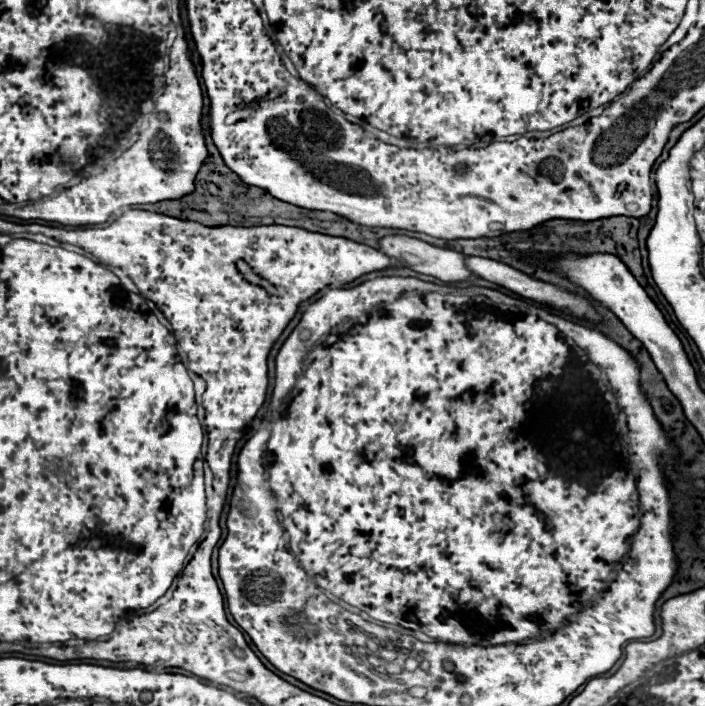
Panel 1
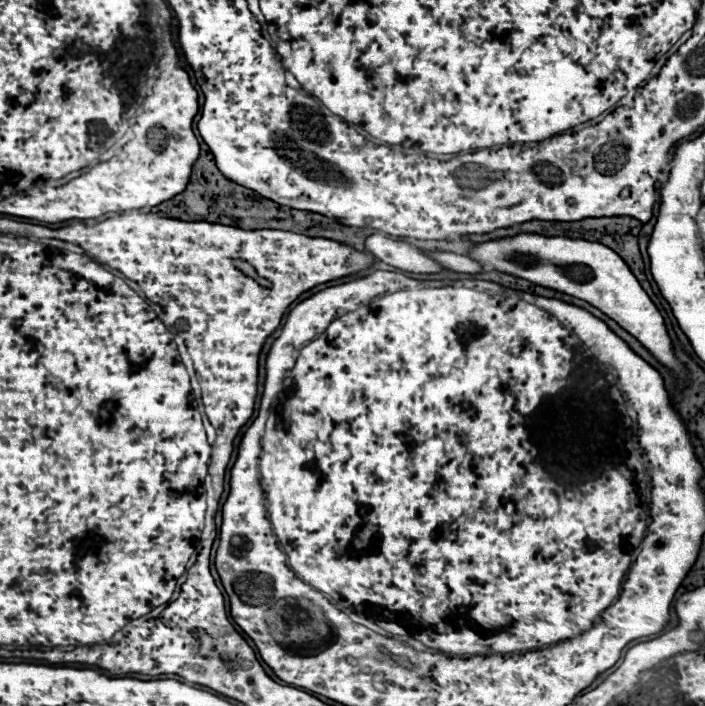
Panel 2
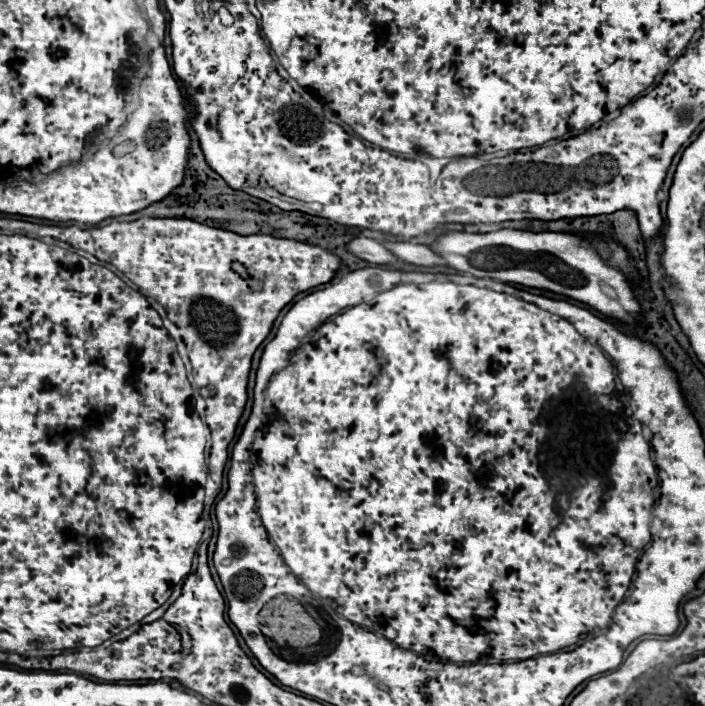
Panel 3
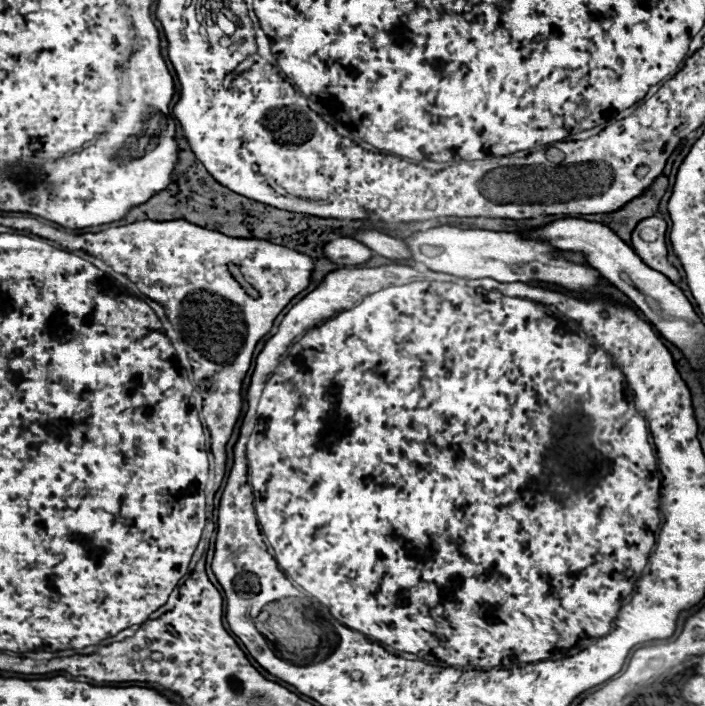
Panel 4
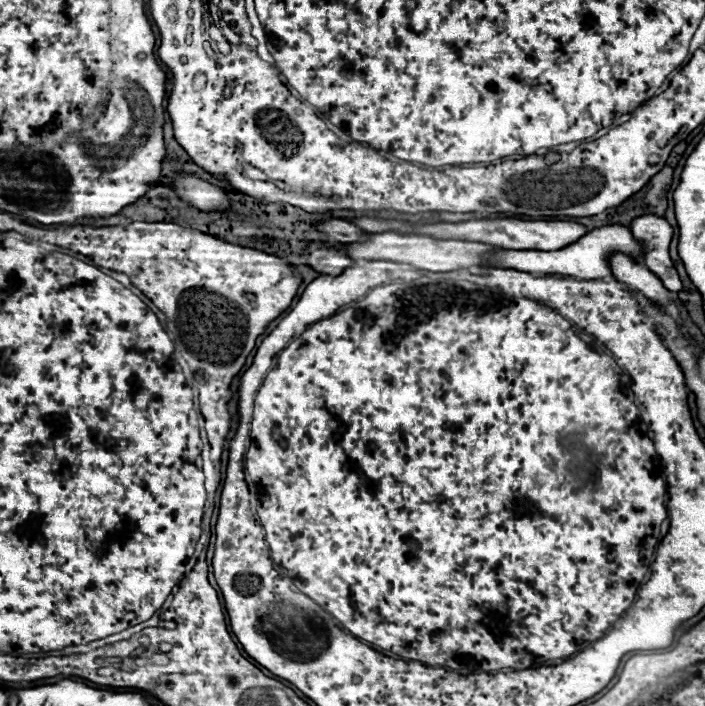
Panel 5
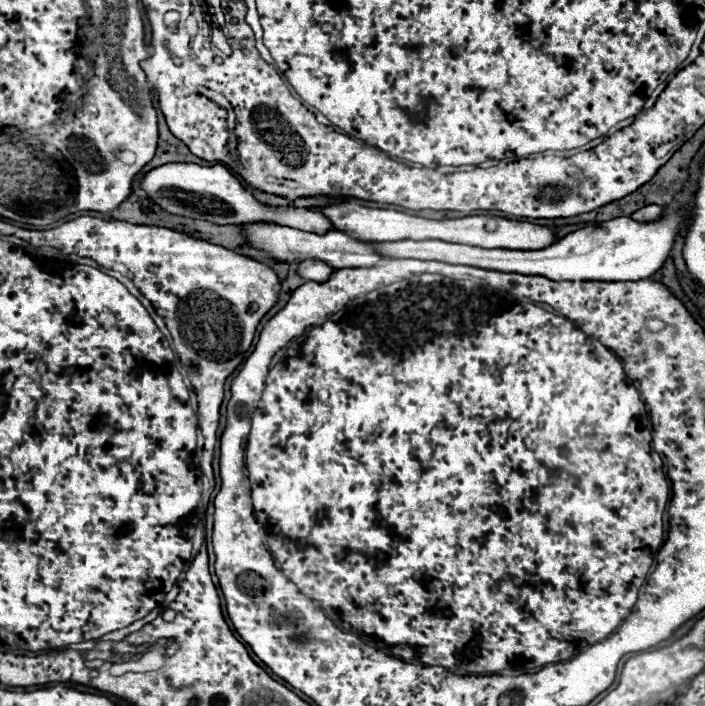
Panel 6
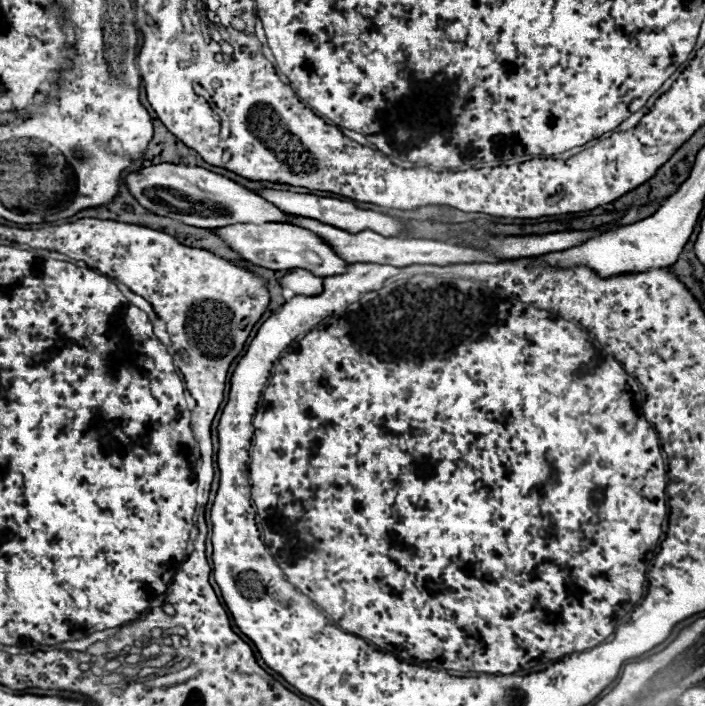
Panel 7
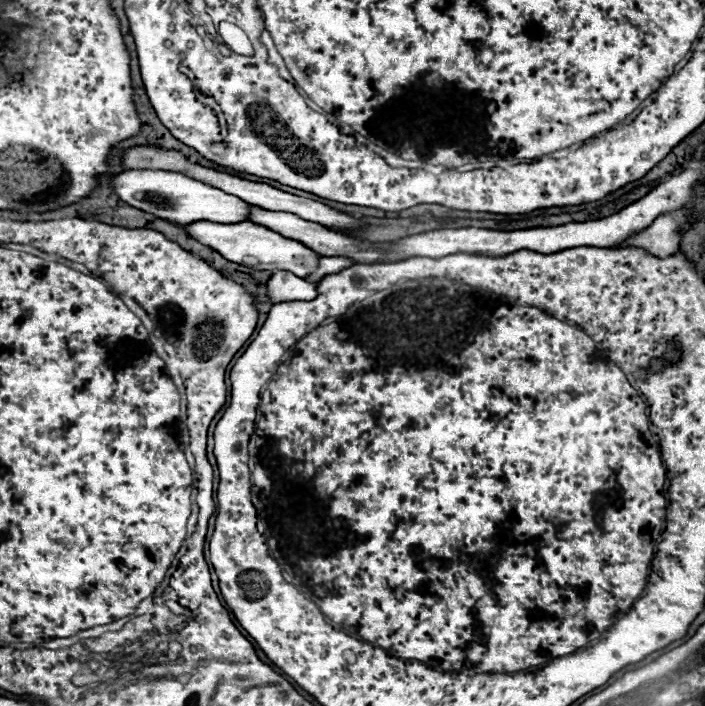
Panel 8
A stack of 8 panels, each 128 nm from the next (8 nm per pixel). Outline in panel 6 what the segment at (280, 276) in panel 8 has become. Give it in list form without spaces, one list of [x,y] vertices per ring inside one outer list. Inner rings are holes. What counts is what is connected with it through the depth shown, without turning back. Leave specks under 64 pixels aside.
[[[302,260],[298,264],[298,274],[304,280],[314,280],[314,282],[324,282],[330,278],[330,274],[334,272],[334,268],[328,268],[328,264],[324,264],[322,260]]]

